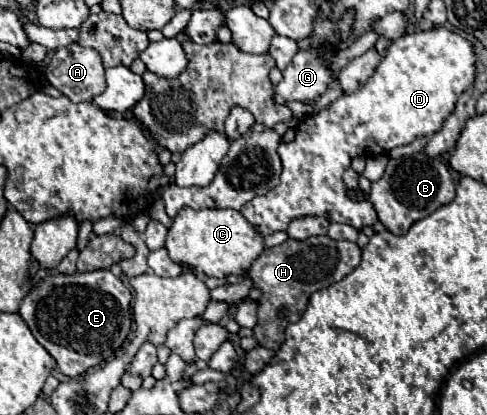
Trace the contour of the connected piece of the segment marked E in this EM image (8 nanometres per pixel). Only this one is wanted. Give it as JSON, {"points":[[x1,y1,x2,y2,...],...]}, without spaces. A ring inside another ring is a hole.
{"points":[[93,270,93,272,75,272,75,274,49,274,39,280,31,292,25,296,19,314,29,326,35,340,55,358,59,370,65,376,81,376,87,368,101,364,107,356,117,352,123,346,131,330,131,312,129,312,131,292,129,288,111,274,111,270]]}

